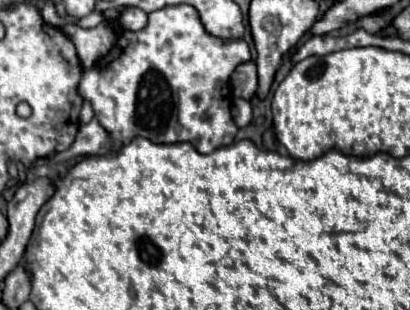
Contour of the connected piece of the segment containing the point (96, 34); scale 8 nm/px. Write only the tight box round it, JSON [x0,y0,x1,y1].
[61,22,117,68]

